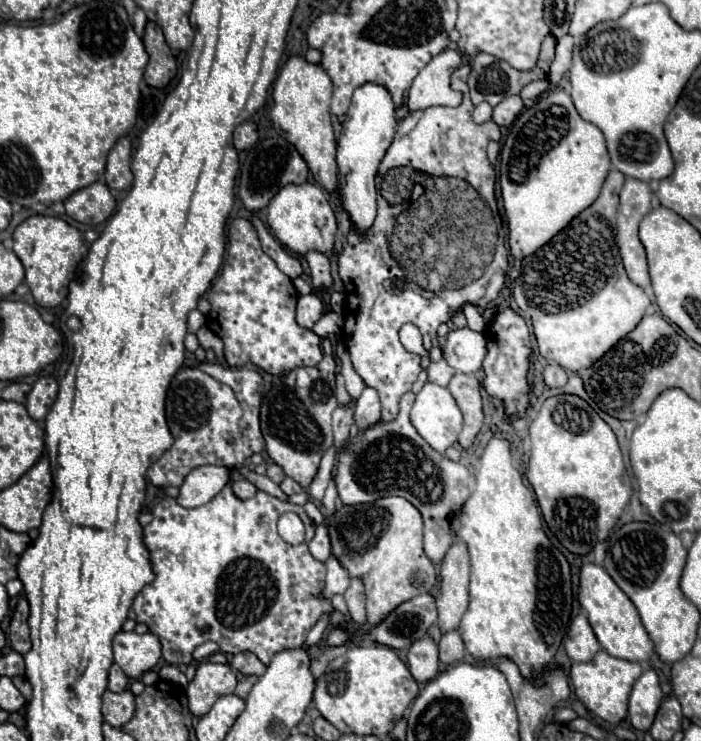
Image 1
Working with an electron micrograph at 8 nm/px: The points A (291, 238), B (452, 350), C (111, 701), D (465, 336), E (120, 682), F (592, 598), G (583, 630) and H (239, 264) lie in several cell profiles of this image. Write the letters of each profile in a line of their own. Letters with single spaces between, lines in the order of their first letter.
A
B D
C
E
F
G
H

